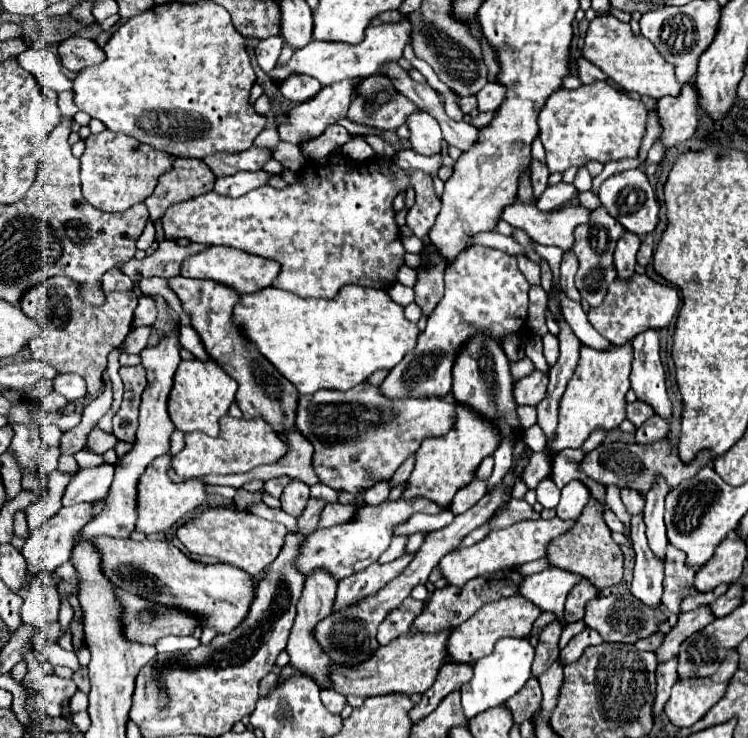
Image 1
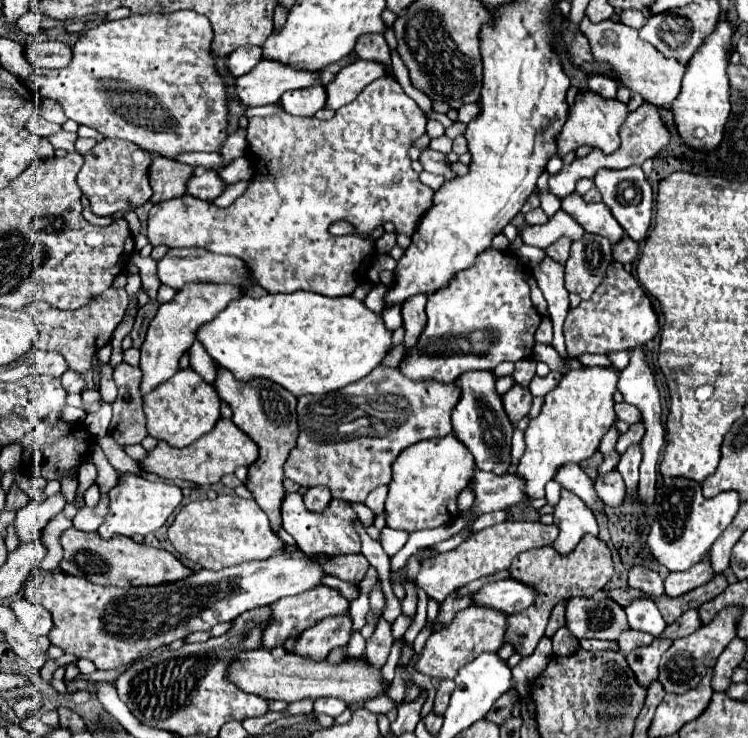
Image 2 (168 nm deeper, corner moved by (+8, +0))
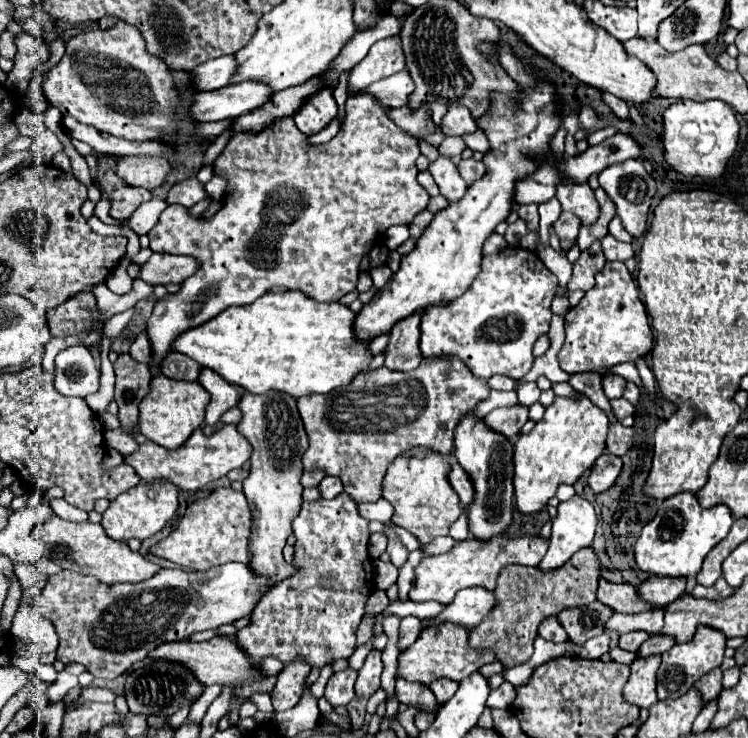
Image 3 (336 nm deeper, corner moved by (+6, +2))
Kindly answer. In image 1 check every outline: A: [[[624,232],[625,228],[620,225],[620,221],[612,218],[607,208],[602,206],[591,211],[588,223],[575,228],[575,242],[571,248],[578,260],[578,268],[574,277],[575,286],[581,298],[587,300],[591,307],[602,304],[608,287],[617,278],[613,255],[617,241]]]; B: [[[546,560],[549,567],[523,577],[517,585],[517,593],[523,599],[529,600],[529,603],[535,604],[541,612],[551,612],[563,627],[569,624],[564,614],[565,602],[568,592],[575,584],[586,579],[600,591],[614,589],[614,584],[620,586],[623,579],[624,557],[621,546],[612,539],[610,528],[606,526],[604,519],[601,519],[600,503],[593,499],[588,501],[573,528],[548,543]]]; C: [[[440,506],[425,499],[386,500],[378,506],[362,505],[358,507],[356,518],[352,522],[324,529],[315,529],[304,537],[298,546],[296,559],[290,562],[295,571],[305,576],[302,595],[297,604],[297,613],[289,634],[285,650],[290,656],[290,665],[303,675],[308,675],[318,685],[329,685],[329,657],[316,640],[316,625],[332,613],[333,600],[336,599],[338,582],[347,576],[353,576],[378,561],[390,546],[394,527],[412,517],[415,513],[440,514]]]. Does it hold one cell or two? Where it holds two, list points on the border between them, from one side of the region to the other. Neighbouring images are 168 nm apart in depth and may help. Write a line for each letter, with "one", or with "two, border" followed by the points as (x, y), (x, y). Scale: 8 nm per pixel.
A: one
B: two, border (549, 567), (559, 567), (572, 574), (579, 574), (583, 578)
C: two, border (306, 578), (314, 570), (324, 570), (333, 579), (338, 581)

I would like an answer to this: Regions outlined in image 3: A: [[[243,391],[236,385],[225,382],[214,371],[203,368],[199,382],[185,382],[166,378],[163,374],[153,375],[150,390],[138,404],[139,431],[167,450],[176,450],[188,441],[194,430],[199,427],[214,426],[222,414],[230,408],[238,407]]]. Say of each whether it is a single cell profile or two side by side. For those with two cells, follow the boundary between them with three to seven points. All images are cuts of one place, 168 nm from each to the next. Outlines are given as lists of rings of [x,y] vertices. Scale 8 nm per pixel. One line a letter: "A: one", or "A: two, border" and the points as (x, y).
A: two, border (199, 382), (209, 395), (209, 401), (204, 412), (204, 425)

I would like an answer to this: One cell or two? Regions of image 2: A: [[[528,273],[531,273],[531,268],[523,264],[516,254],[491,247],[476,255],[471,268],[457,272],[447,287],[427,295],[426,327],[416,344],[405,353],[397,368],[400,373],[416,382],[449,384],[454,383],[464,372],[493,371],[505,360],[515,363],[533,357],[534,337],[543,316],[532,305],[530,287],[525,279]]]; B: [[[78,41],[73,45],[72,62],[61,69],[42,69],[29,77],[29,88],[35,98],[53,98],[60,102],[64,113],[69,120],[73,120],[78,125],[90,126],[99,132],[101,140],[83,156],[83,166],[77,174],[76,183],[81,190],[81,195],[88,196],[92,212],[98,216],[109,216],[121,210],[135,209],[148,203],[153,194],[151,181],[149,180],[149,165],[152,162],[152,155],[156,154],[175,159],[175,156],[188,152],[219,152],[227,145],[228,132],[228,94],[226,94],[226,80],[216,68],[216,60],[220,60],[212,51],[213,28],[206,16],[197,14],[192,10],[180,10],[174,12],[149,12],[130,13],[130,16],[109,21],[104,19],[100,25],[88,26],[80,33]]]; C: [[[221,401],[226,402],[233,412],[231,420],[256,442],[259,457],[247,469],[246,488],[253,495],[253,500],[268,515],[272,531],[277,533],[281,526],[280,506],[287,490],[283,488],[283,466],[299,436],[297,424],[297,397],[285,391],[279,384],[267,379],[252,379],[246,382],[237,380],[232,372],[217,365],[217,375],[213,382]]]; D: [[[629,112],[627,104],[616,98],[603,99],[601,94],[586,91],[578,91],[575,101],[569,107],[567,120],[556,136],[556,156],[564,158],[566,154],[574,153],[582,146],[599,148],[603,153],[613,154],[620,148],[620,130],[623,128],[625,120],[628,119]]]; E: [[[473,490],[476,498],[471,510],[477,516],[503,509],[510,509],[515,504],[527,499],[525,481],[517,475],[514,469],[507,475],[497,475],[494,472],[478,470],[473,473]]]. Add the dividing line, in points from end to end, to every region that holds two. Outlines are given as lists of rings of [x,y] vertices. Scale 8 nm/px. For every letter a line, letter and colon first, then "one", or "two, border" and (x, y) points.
A: one
B: two, border (101, 138), (104, 136), (128, 139), (152, 154)
C: one
D: one
E: one

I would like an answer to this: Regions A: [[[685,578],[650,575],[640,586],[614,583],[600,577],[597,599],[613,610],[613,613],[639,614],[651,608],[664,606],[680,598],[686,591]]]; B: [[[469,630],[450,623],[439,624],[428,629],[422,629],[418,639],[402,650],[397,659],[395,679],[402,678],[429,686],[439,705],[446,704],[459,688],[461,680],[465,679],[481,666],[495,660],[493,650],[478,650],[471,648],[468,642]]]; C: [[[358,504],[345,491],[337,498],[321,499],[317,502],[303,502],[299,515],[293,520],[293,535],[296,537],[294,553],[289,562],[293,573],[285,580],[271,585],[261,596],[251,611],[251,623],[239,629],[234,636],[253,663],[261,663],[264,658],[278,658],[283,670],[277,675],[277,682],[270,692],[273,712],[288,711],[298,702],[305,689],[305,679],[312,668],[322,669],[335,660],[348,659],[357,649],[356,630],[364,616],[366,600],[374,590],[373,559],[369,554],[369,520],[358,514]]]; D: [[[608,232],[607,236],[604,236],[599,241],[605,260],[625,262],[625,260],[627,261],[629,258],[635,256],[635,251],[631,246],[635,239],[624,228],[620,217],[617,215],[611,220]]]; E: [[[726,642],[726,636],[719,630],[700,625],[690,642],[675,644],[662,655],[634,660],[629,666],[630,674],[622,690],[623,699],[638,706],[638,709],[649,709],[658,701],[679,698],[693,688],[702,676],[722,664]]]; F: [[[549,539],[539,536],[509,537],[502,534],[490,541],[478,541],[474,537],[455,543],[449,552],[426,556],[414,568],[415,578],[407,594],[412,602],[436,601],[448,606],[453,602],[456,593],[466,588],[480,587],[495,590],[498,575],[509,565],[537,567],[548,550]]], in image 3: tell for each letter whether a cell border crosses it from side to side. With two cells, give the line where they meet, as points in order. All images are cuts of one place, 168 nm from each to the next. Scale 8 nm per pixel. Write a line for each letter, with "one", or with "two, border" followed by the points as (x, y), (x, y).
A: two, border (636, 587), (637, 594), (652, 607)
B: two, border (458, 683), (453, 679), (442, 676), (435, 679), (430, 686)
C: two, border (284, 666), (295, 658), (302, 658), (309, 665), (310, 669)
D: two, border (608, 233), (619, 239), (630, 244)
E: two, border (661, 655), (656, 670), (656, 696), (659, 700)
F: one

